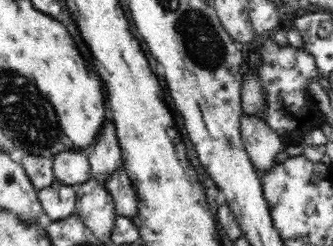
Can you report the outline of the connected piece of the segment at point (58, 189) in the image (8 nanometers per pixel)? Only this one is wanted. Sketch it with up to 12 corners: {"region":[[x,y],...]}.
{"region":[[56,180],[38,191],[47,221],[76,214],[73,185]]}

